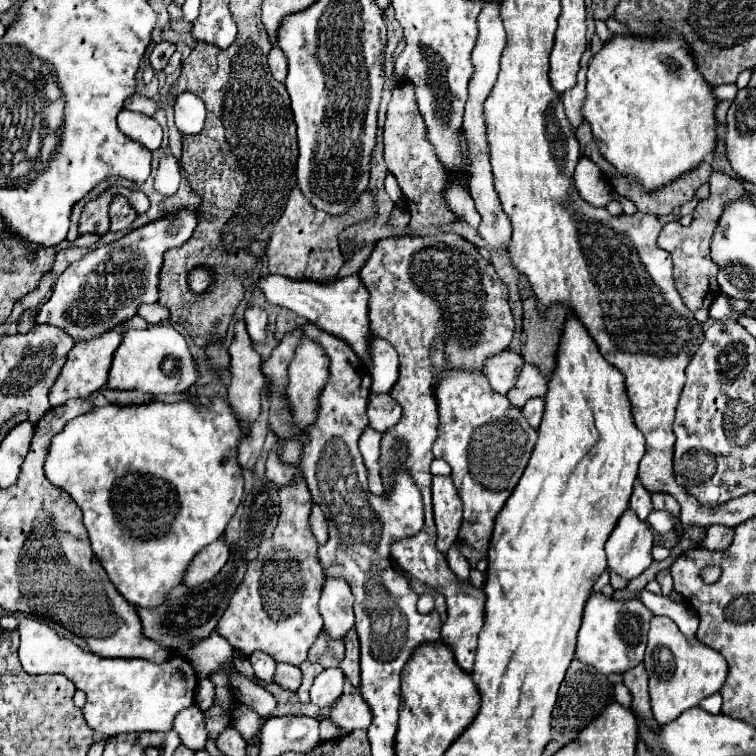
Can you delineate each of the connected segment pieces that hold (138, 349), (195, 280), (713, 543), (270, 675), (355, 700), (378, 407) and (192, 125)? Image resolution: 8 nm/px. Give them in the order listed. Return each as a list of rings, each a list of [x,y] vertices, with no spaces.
[[[166,324],[150,326],[146,330],[126,330],[122,344],[114,352],[108,388],[142,390],[148,394],[186,392],[198,380],[198,366],[188,350],[184,336]]]
[[[196,268],[188,272],[188,290],[194,294],[202,294],[212,282],[214,282],[214,270],[212,268]]]
[[[708,526],[706,528],[706,534],[700,542],[700,548],[706,548],[706,550],[726,550],[730,544],[732,544],[732,538],[734,538],[734,528],[728,528],[728,526]]]
[[[254,652],[248,660],[254,668],[254,676],[258,678],[258,682],[262,682],[262,684],[272,684],[274,682],[276,662],[274,662],[272,656],[268,656],[264,652]]]
[[[342,694],[336,702],[336,706],[330,710],[332,724],[336,724],[338,728],[346,728],[356,730],[356,728],[368,728],[372,722],[372,712],[368,708],[368,704],[364,704],[360,694]]]
[[[373,393],[369,396],[367,416],[370,428],[376,432],[386,432],[394,424],[398,424],[402,416],[402,408],[389,394]]]
[[[192,92],[180,94],[176,98],[174,120],[176,120],[176,128],[180,134],[184,134],[184,136],[198,134],[204,128],[204,120],[206,120],[204,102]]]

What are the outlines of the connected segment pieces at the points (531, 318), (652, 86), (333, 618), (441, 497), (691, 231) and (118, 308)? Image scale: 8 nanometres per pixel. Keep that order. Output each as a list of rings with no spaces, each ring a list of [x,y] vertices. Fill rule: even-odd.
[[[520,276],[520,298],[522,298],[522,308],[524,308],[524,322],[522,322],[522,358],[530,364],[534,364],[546,380],[552,378],[552,370],[556,366],[556,352],[558,352],[558,344],[562,338],[562,330],[564,330],[564,322],[566,322],[566,308],[564,306],[554,306],[550,308],[550,312],[546,316],[540,316],[536,312],[536,300],[534,300],[534,292],[530,288],[530,284],[526,282],[524,276]]]
[[[614,36],[606,46],[602,46],[602,50],[592,56],[590,64],[588,64],[588,86],[586,86],[586,102],[584,102],[584,118],[590,122],[592,126],[592,134],[594,134],[594,140],[602,152],[602,156],[618,168],[618,172],[622,176],[628,176],[630,182],[638,182],[640,186],[648,188],[648,190],[654,190],[654,188],[660,188],[664,184],[670,184],[672,180],[676,180],[678,176],[682,176],[684,172],[696,168],[708,154],[714,152],[714,146],[716,146],[716,118],[714,118],[714,110],[716,110],[716,100],[714,100],[714,94],[712,94],[712,86],[706,84],[706,80],[700,76],[698,68],[696,68],[696,62],[692,60],[692,56],[688,54],[688,44],[684,40],[680,40],[680,36],[670,36],[670,40],[666,38],[636,38],[636,36],[628,36],[628,38],[622,38],[622,36]]]
[[[326,578],[320,596],[320,614],[324,618],[324,630],[332,638],[342,640],[346,632],[354,626],[352,604],[354,604],[354,596],[346,580]]]
[[[450,476],[432,478],[432,502],[434,502],[434,520],[438,528],[436,548],[440,552],[448,552],[462,524],[462,500]]]
[[[712,172],[712,176],[710,176],[710,194],[708,194],[706,200],[698,202],[698,206],[694,210],[692,224],[682,226],[680,222],[672,220],[662,228],[662,232],[658,236],[658,246],[672,256],[676,290],[680,292],[686,308],[694,314],[694,318],[698,322],[708,320],[708,308],[710,308],[712,300],[718,298],[718,294],[720,294],[720,288],[716,284],[718,266],[710,258],[712,232],[714,232],[714,228],[718,224],[718,218],[724,212],[724,208],[732,200],[738,200],[742,194],[746,194],[746,190],[738,180],[734,180],[734,178],[730,178],[728,174],[722,174],[722,172]]]
[[[194,206],[164,214],[160,220],[130,230],[124,238],[98,246],[60,274],[50,300],[42,306],[36,322],[54,324],[68,332],[74,342],[92,340],[134,318],[142,304],[158,302],[158,276],[164,252],[182,246],[194,234],[198,210]],[[122,268],[128,268],[124,272]]]

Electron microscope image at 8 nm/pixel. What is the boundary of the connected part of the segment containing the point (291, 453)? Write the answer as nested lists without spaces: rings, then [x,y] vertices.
[[[286,440],[280,446],[280,460],[286,462],[288,466],[298,466],[300,464],[300,444],[302,440]]]

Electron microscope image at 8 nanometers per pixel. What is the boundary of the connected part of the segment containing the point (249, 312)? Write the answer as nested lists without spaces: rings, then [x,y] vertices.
[[[248,306],[246,308],[246,326],[250,338],[260,344],[266,338],[266,310],[260,306]]]

